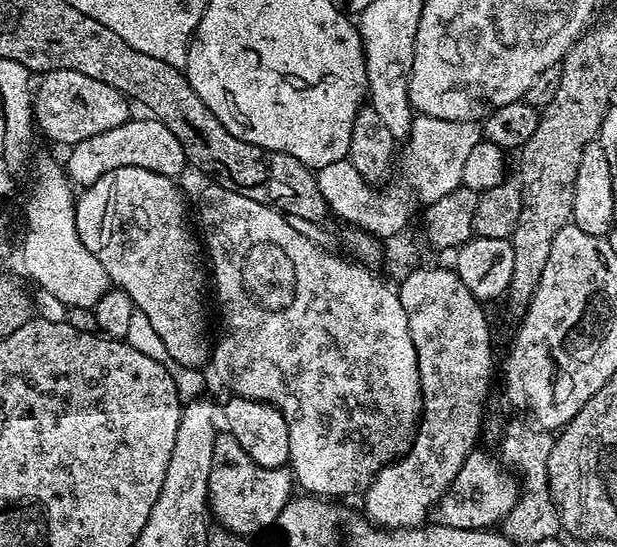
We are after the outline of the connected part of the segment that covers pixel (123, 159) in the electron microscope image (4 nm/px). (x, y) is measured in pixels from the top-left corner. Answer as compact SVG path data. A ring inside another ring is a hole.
M132 117L130 120L117 124L117 128L109 128L109 132L97 132L97 136L89 136L85 140L74 143L67 154L65 174L76 187L86 188L93 185L105 172L113 172L117 168L136 166L149 172L157 172L166 178L178 179L189 163L185 156L185 148L181 148L181 140L165 128L157 118Z

